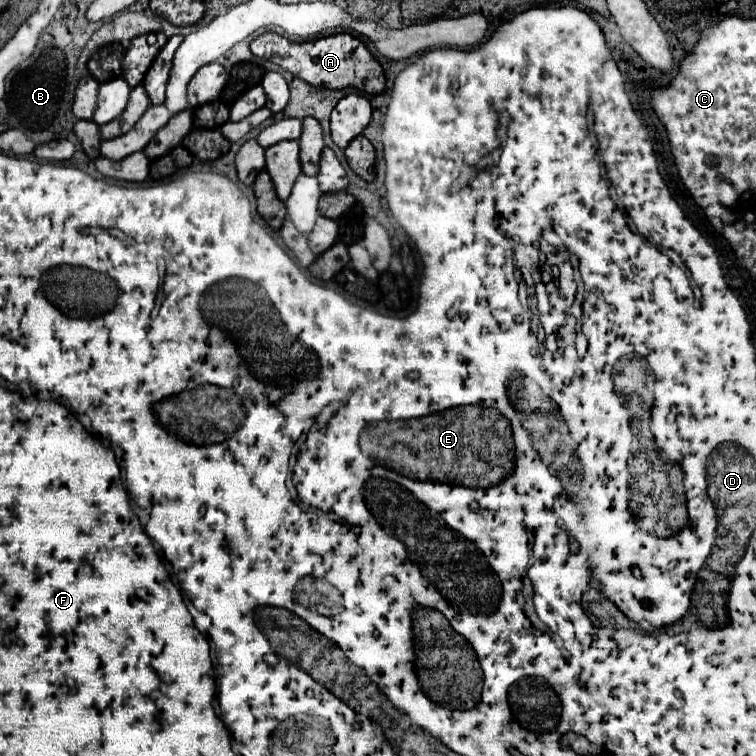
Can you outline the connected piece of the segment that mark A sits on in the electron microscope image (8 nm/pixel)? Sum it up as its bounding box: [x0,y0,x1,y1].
[252,32,386,96]

